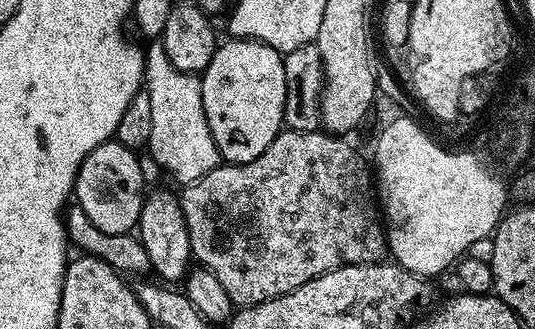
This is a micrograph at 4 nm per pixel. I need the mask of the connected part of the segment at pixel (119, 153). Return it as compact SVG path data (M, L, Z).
M110 141L99 145L82 161L75 184L76 206L91 217L103 233L130 233L141 216L141 205L147 194L147 184L141 172L141 159L132 147Z

